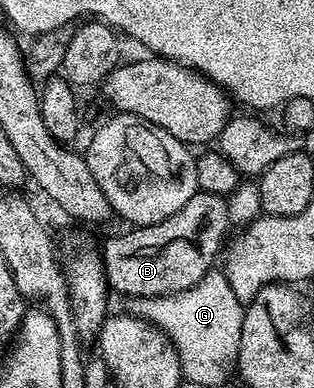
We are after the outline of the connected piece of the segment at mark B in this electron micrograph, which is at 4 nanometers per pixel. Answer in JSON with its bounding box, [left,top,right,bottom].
[100,190,231,298]

